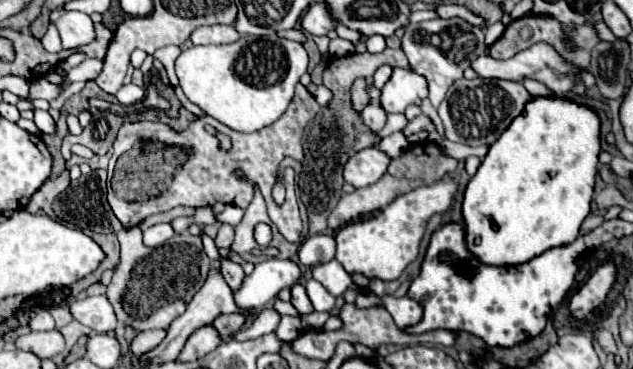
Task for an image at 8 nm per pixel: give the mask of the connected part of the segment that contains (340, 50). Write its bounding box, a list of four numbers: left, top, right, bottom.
[329,38,355,58]

